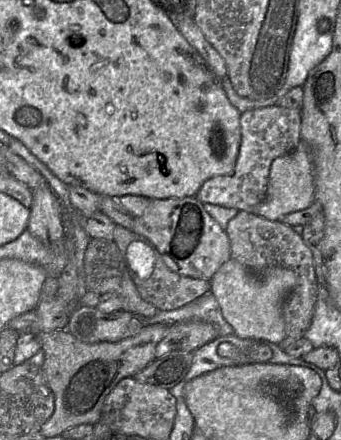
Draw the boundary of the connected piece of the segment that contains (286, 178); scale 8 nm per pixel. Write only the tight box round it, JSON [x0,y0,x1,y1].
[255,142,315,221]

